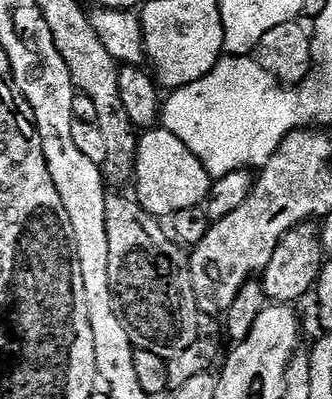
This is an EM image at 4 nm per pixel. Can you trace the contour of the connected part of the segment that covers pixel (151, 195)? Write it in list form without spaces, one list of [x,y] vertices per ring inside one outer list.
[[[166,129],[142,132],[133,174],[134,183],[137,202],[156,217],[170,217],[181,209],[198,207],[213,190],[213,176],[207,171],[207,166],[172,131]]]

